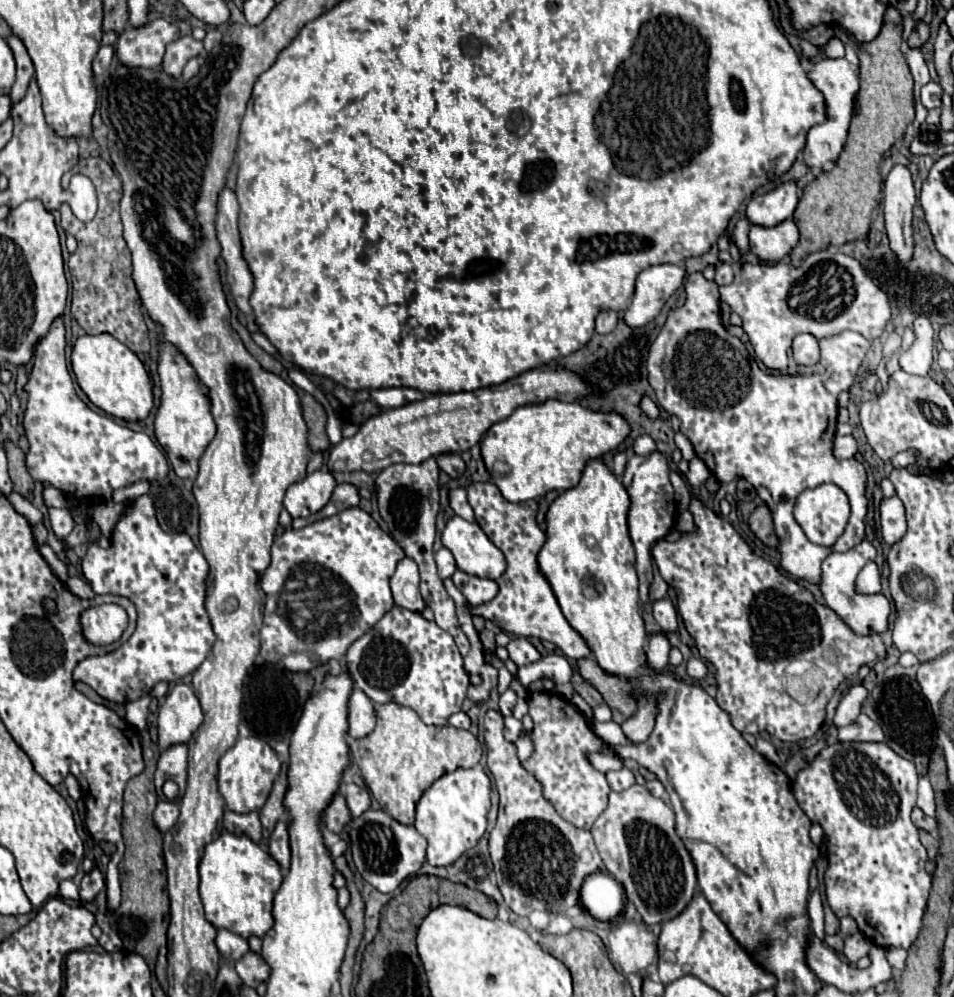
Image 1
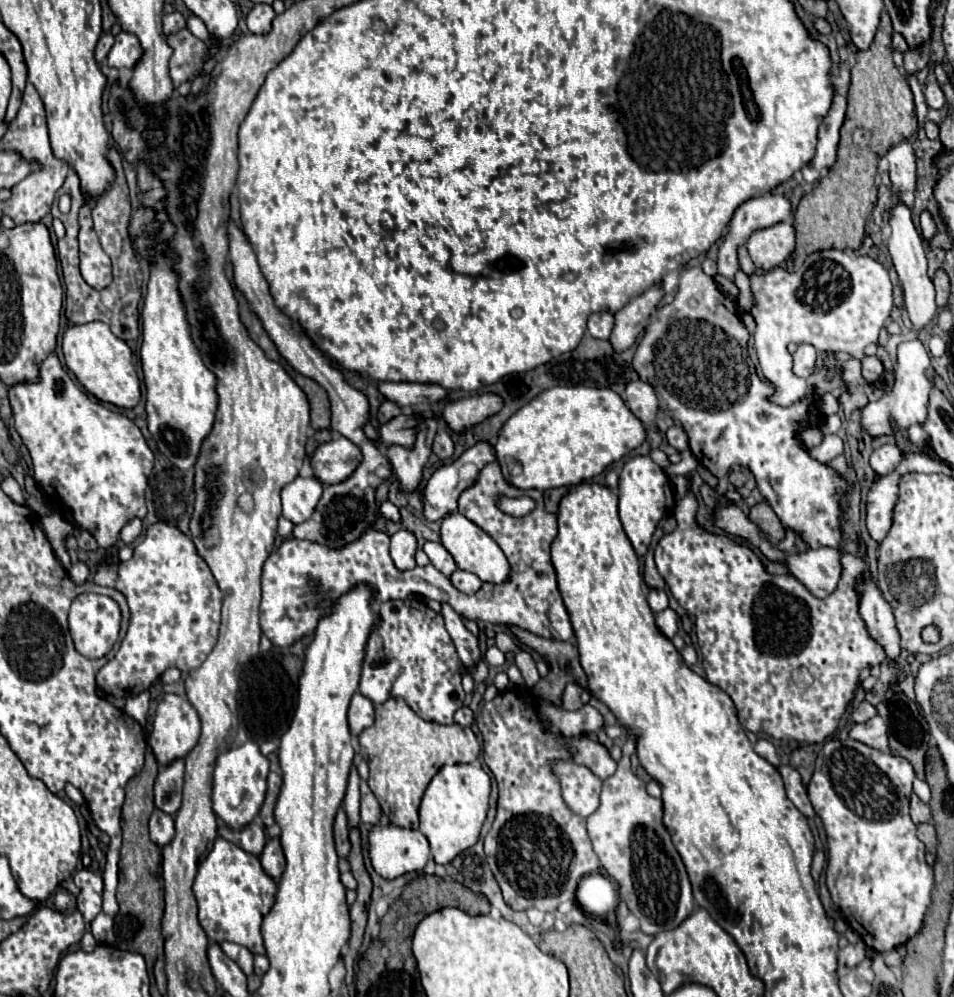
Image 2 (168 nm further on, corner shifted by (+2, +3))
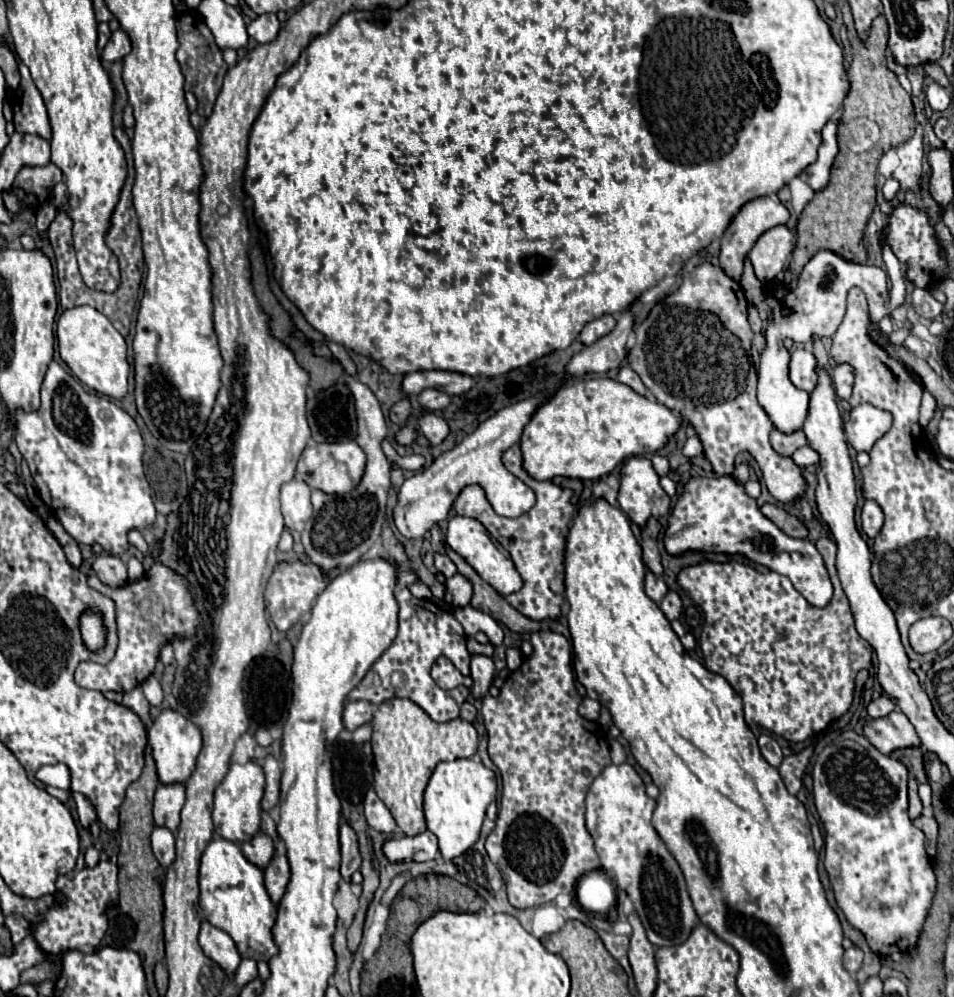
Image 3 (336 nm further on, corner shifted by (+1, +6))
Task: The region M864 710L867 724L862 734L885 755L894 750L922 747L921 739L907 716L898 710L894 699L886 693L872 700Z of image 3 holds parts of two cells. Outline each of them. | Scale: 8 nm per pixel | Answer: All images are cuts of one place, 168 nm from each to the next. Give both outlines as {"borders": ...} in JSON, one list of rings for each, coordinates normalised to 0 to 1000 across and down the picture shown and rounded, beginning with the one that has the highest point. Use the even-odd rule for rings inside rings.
{"borders":[[[[926,695],[918,702],[915,701],[910,707],[906,714],[907,716],[911,715],[908,718],[912,721],[926,720],[940,711],[937,701],[933,700],[929,695]]],[[[939,711],[926,720],[909,720],[908,723],[904,736],[928,757],[940,751],[966,749],[959,729],[944,712]]]]}

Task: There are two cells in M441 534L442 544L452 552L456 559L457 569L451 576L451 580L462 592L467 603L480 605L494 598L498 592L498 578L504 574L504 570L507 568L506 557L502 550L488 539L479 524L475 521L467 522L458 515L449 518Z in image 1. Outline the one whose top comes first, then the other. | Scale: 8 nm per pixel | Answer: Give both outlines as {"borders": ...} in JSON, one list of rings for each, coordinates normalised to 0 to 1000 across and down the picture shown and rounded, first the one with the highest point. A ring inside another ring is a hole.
{"borders":[[[[476,517],[466,525],[462,536],[462,544],[474,554],[476,561],[478,561],[479,571],[494,578],[519,583],[522,583],[522,580],[528,576],[528,572],[531,570],[530,559],[528,559],[526,552],[512,541],[512,538],[498,523],[490,524],[486,520]]],[[[478,571],[473,582],[476,583],[478,590],[484,594],[492,606],[503,607],[512,604],[522,594],[521,583],[494,578],[481,571]]]]}

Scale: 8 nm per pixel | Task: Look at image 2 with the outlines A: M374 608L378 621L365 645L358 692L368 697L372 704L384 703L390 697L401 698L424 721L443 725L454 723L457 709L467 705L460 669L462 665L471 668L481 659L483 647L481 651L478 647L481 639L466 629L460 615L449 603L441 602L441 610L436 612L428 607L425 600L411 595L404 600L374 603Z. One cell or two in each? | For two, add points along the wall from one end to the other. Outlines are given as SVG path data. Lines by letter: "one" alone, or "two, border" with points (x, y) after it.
A: two, border (439, 611), (445, 630), (462, 664)

